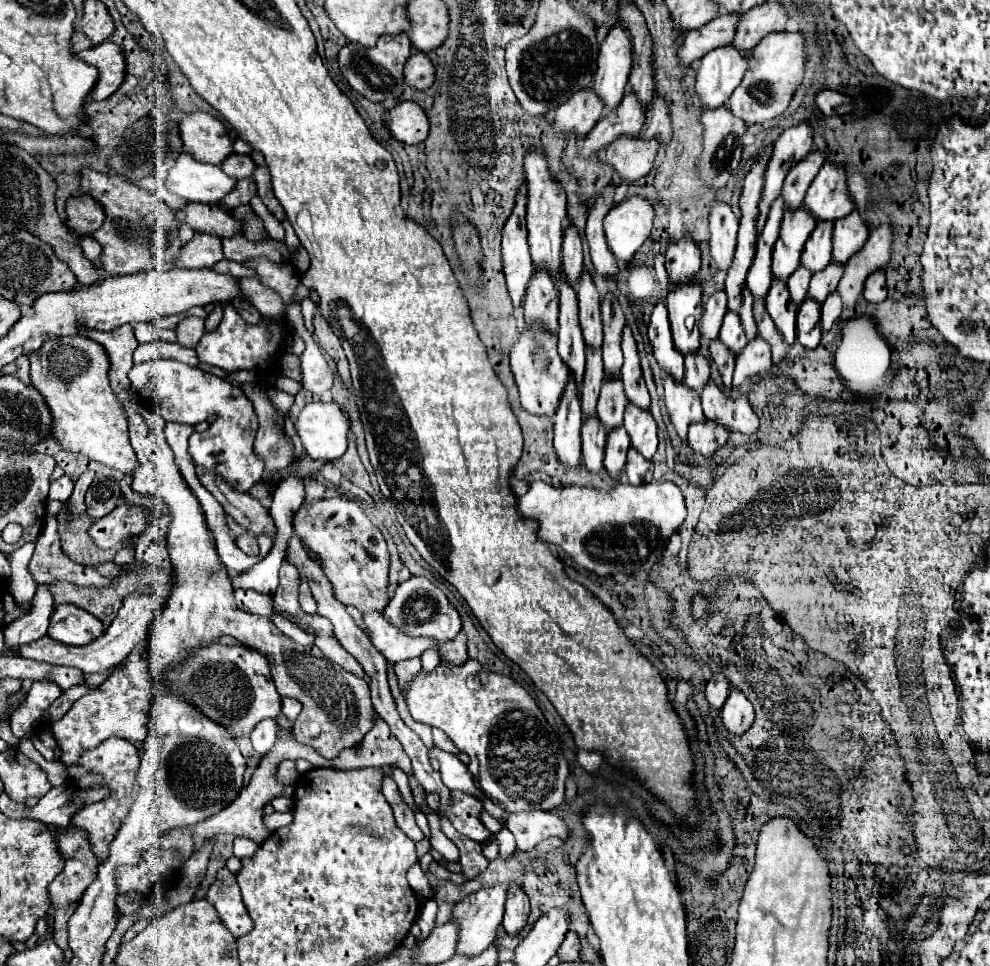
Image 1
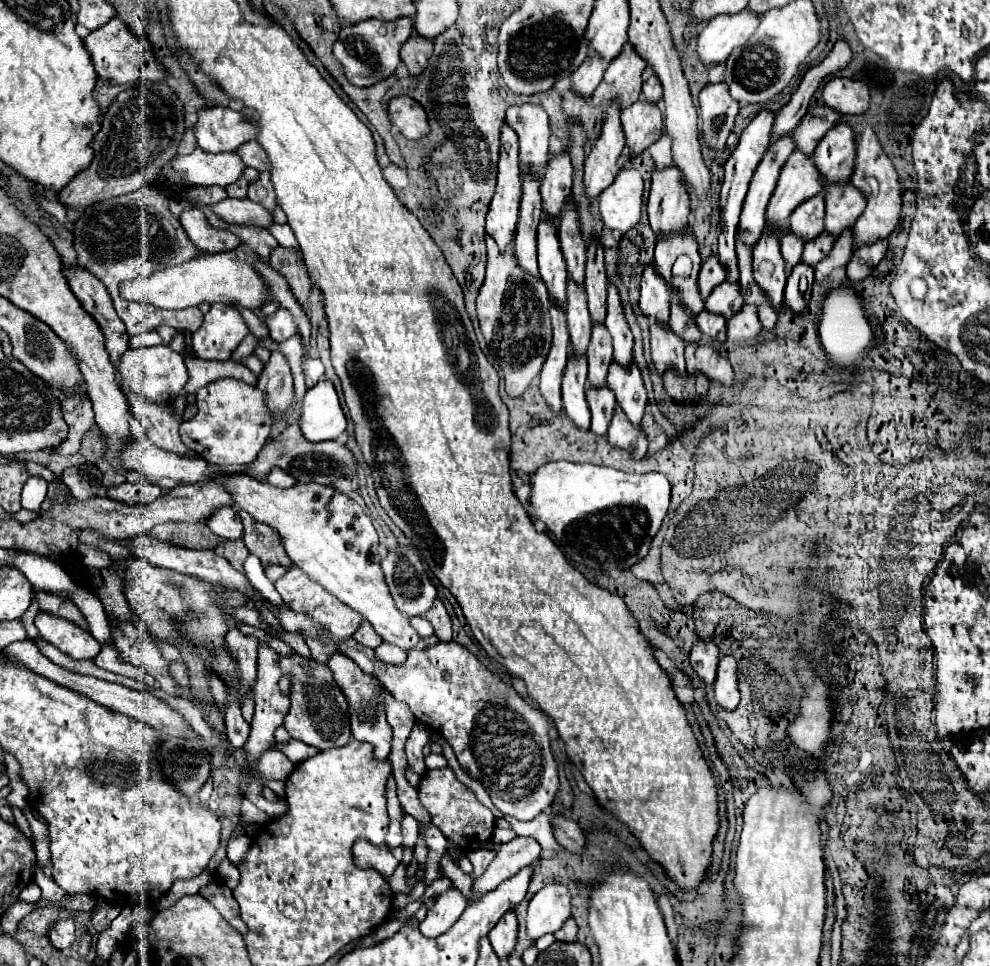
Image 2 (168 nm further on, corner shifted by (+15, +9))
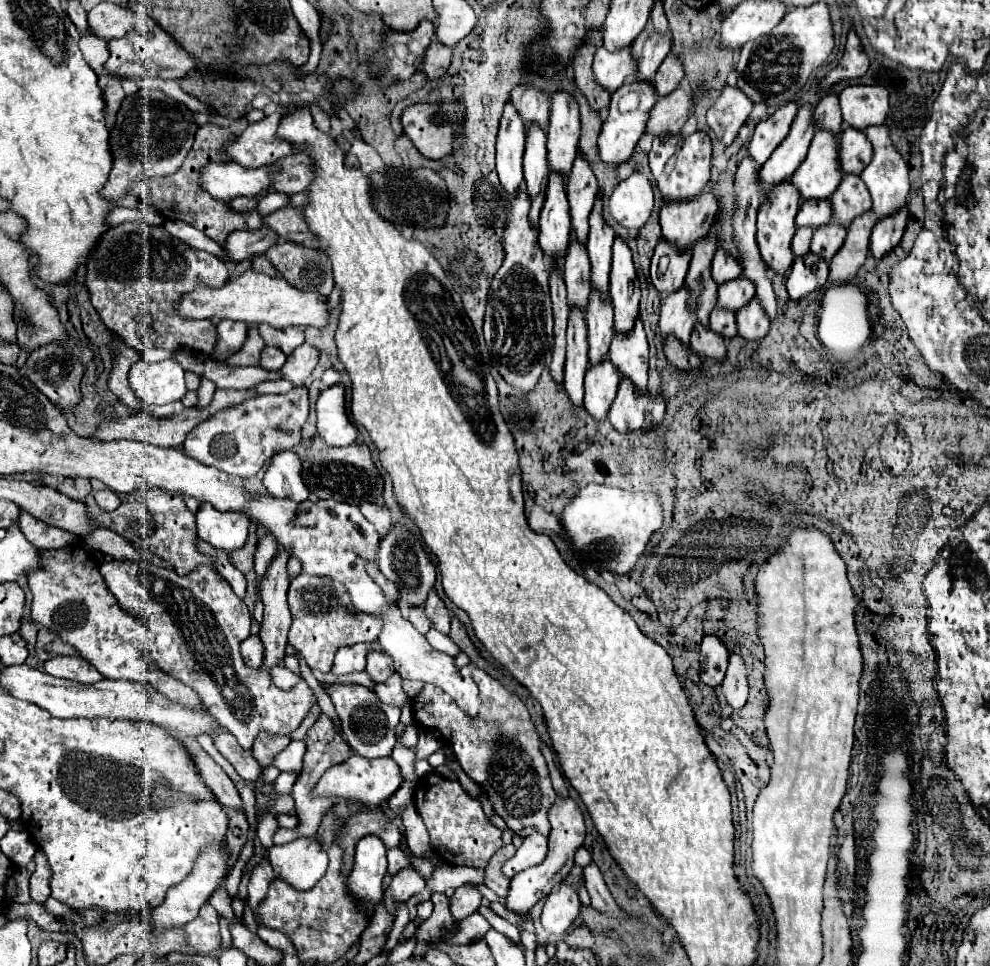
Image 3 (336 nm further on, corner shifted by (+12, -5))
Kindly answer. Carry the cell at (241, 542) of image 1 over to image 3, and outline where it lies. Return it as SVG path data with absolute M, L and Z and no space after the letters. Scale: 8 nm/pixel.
M201 504L197 512L197 534L217 550L233 552L245 546L249 536L249 516L243 512L221 512L211 504Z

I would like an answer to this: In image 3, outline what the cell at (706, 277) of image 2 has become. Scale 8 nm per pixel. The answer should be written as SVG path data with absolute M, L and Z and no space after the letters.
M719 248L713 256L713 264L711 264L711 274L715 278L717 284L725 282L725 280L731 280L731 278L737 278L741 274L741 264L737 258L729 256L723 248Z

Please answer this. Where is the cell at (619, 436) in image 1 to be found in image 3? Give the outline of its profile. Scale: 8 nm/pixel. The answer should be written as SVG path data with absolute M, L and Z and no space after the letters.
M607 358L605 362L591 364L585 376L585 408L595 418L605 418L611 402L615 400L615 390L619 384L619 372Z

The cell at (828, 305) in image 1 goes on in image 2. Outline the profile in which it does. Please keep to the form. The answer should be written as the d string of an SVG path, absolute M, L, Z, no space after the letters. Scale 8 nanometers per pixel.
M848 230L844 236L840 236L840 240L834 242L834 248L832 252L814 268L814 276L816 276L816 282L822 282L830 276L830 272L836 268L836 266L844 266L848 264L852 256L852 232Z

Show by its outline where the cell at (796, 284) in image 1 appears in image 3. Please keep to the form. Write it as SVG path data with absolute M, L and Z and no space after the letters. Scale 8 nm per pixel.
M809 226L797 228L797 232L795 232L795 236L793 236L793 244L791 244L791 250L793 250L795 256L809 252L811 236L813 236L813 228L809 228Z

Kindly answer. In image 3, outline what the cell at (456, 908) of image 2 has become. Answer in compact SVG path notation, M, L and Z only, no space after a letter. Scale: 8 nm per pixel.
M465 884L465 886L457 888L451 898L453 918L459 922L459 920L467 918L469 914L473 914L481 906L481 898L483 898L481 892L473 884Z

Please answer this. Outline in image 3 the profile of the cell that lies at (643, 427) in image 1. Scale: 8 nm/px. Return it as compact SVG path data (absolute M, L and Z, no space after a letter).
M641 318L635 320L635 326L629 334L613 334L609 358L615 362L619 374L627 374L639 390L647 390L647 370L649 370L649 346L647 336L641 324Z

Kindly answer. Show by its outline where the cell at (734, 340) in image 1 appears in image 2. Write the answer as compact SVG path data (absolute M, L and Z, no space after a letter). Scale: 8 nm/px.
M722 282L720 286L716 286L716 290L712 290L712 294L704 304L708 312L720 314L726 320L730 320L744 306L744 300L740 296L740 286Z

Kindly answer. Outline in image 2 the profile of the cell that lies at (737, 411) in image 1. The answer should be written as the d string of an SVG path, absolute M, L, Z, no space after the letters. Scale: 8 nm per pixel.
M688 344L686 346L686 370L690 374L704 374L708 380L712 382L720 382L722 386L734 386L734 372L732 372L732 366L726 358L718 356L708 344Z

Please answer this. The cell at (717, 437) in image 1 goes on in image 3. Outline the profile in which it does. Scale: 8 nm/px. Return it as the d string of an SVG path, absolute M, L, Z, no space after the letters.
M667 336L665 356L673 366L677 366L681 370L691 370L691 368L701 366L701 358L689 346L685 346L685 344L681 346L681 342L675 336Z

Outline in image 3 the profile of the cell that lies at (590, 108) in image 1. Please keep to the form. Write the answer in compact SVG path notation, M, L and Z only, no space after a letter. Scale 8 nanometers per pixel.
M605 46L597 48L593 72L595 82L609 92L615 92L619 86L629 82L637 70L637 62L631 54L631 46L619 48L619 50L607 50Z

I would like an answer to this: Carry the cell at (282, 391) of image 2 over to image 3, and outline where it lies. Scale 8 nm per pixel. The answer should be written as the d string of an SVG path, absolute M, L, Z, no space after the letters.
M303 344L291 356L287 356L287 362L279 372L285 378L289 378L295 386L303 386L305 380L311 376L313 368L317 366L317 362L319 362L319 350L309 344Z

